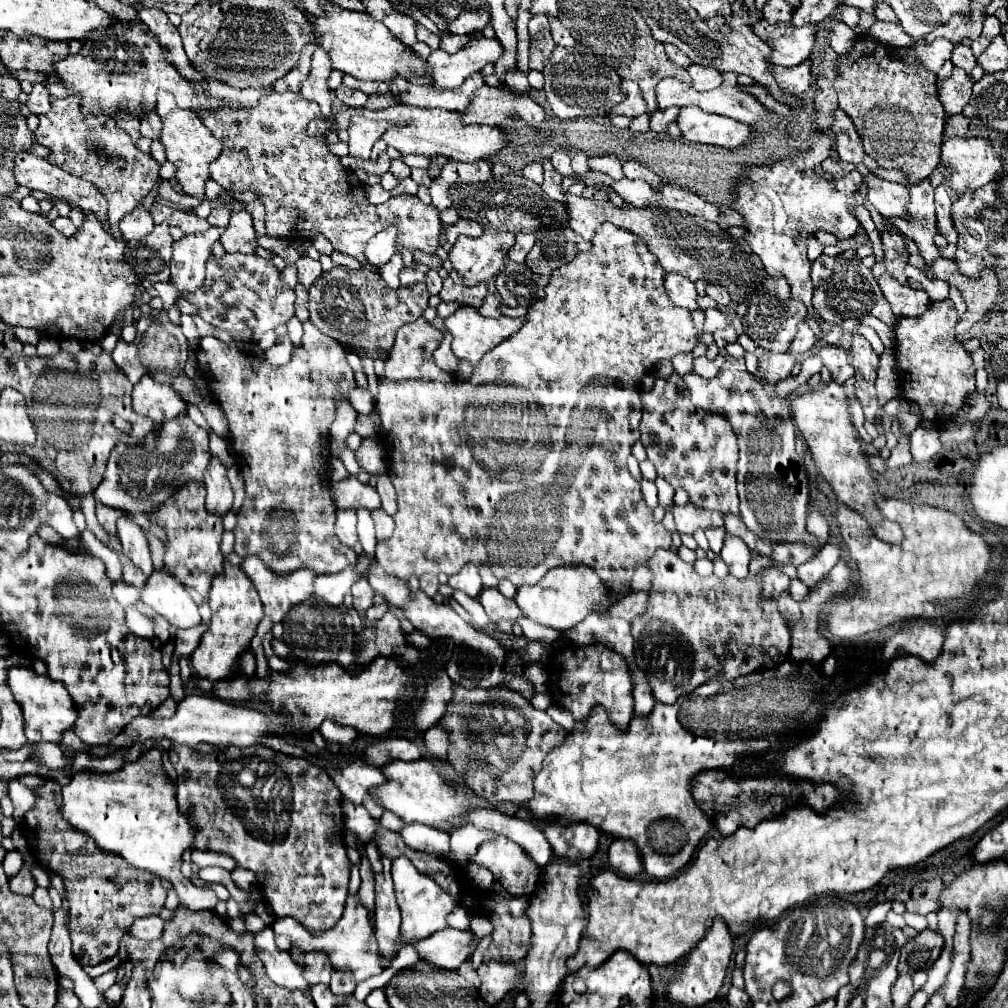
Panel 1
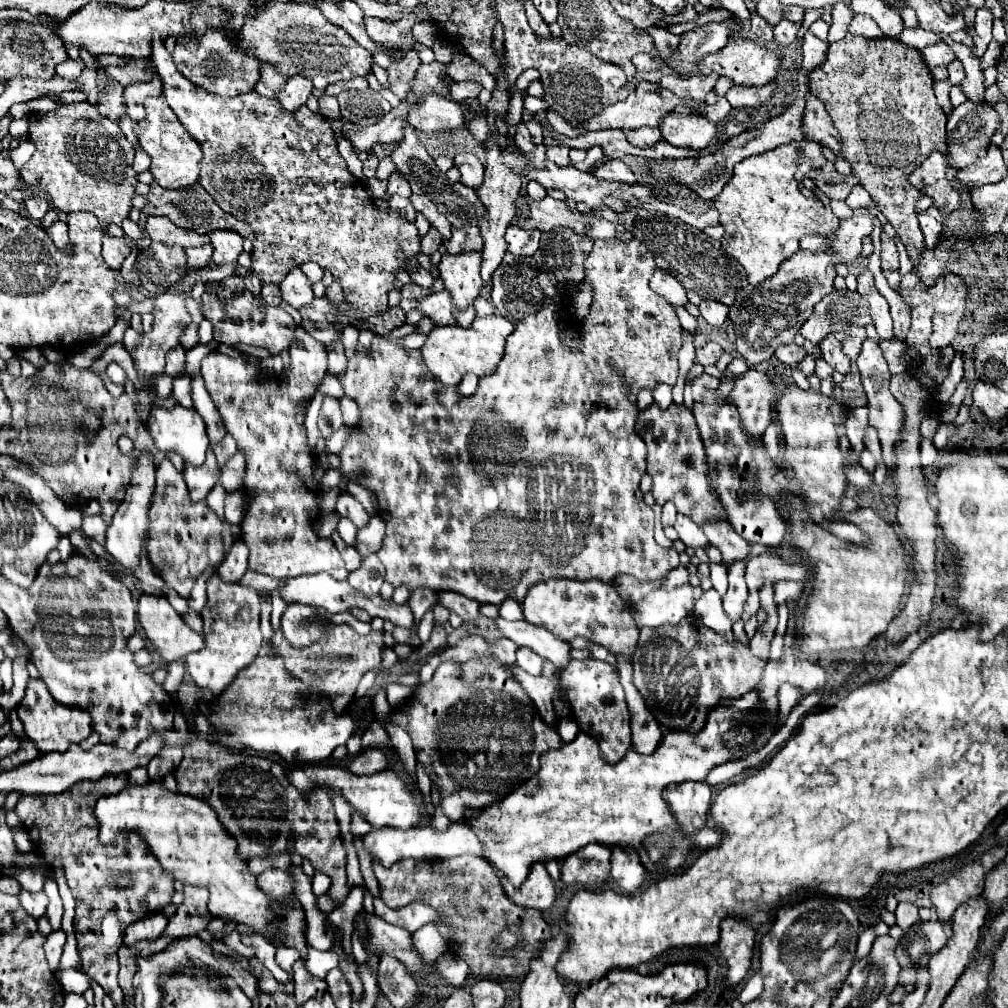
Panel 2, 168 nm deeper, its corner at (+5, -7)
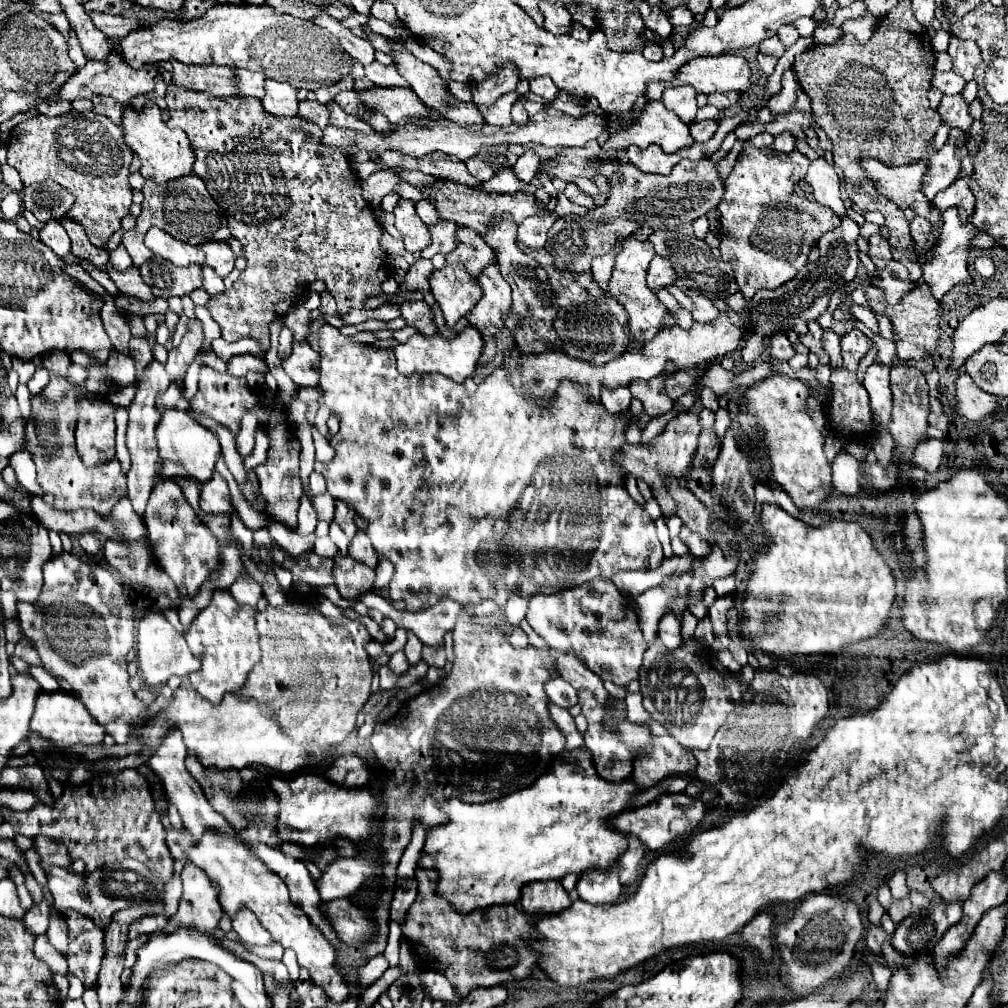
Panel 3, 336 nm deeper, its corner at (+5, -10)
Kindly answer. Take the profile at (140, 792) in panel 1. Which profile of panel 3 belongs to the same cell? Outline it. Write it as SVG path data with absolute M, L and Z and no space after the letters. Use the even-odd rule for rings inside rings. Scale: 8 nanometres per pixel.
M165 828L165 834L167 834L167 848L173 860L185 858L185 864L195 864L207 874L211 882L217 884L219 904L229 918L233 918L241 908L249 908L257 916L261 926L273 936L275 942L279 942L283 948L295 950L299 966L311 972L313 982L321 986L333 1002L347 1000L349 984L345 984L345 976L337 972L333 948L325 944L321 932L313 932L313 926L309 924L305 912L301 912L301 908L291 904L285 882L275 872L269 872L269 868L265 868L265 864L259 858L255 858L245 844L237 842L237 838L229 834L221 834L215 830L205 830L199 842L191 842L191 834L187 828L181 830Z

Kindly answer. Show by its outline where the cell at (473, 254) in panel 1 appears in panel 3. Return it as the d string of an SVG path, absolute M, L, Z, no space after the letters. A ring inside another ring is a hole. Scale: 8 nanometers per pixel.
M445 264L445 268L433 270L429 284L449 326L469 314L473 302L481 298L477 278L473 278L461 264Z

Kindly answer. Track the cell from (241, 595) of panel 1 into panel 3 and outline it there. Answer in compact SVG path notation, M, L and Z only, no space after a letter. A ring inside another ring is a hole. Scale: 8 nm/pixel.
M215 590L207 608L199 610L185 638L191 652L201 660L201 670L189 674L191 686L211 704L219 704L225 692L239 692L245 684L247 674L261 658L259 638L255 630L255 610L241 606L229 592Z

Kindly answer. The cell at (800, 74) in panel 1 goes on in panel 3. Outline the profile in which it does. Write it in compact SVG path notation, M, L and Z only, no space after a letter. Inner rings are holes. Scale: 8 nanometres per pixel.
M723 92L723 94L711 94L709 96L709 104L719 108L719 110L725 110L725 108L733 106L739 100L741 100L741 92Z

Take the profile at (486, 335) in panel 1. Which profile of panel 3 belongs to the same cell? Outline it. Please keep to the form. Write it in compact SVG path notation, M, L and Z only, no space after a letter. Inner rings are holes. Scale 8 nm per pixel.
M475 326L465 328L463 332L459 332L455 338L445 338L439 332L433 336L423 336L423 334L415 334L409 342L395 346L395 358L397 358L397 370L401 374L413 374L413 372L439 372L445 374L449 378L453 378L455 382L463 382L465 378L475 374L475 368L479 364L481 352L483 352L483 336Z

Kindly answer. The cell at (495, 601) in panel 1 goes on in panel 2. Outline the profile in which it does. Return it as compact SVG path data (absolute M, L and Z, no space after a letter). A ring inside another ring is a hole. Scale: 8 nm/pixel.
M497 617L495 623L505 637L515 641L519 647L529 647L543 659L551 661L559 671L569 665L569 661L571 661L569 641L561 641L547 629L535 627L527 621L505 621L505 619Z

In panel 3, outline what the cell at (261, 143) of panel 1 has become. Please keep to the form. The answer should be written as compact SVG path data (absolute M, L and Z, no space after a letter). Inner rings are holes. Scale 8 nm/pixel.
M177 84L167 86L165 100L171 112L169 126L181 128L195 150L197 160L193 172L207 184L233 236L243 244L247 268L229 290L213 294L205 306L227 342L251 336L269 350L269 322L279 320L291 306L299 304L305 286L313 280L327 284L327 290L337 300L339 316L345 316L349 308L365 308L369 298L383 294L381 282L389 276L387 254L381 248L383 228L377 224L371 204L362 196L361 180L349 158L337 146L321 142L323 130L317 124L301 116L277 120L263 110L257 98L215 98L203 92L189 92Z

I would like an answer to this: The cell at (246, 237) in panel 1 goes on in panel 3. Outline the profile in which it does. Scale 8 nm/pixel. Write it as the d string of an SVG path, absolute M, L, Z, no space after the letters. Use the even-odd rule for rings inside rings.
M205 242L201 244L201 250L205 252L205 264L215 268L215 272L225 278L235 268L235 254L227 242Z

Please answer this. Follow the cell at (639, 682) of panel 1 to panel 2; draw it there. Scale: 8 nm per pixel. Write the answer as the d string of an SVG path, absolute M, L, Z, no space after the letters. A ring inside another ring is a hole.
M619 661L621 667L621 685L625 689L627 695L627 705L629 705L629 713L631 713L631 735L633 735L633 751L641 753L641 755L649 755L657 749L663 733L659 723L655 721L653 713L649 713L643 697L639 695L639 691L635 689L633 681L631 681L631 665L627 665L625 661Z

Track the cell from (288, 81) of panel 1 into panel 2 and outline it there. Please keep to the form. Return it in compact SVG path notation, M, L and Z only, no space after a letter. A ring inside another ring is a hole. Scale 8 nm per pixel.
M265 65L265 67L261 67L261 77L259 77L257 85L255 85L255 91L257 91L259 95L263 95L263 97L275 99L277 93L283 89L285 81L287 81L287 79L285 79L281 73L277 73L277 71L273 69L273 65Z

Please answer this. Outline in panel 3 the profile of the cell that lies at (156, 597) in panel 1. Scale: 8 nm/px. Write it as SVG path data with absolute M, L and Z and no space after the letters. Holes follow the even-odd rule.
M147 610L143 618L139 620L137 628L137 660L139 660L139 670L141 678L145 680L147 686L157 686L165 684L171 676L187 676L193 670L201 668L201 662L191 654L187 640L181 632L177 632L165 614L157 610Z

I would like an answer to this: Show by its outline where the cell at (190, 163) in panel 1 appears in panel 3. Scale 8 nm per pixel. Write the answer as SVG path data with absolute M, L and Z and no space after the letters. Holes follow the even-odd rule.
M145 106L139 114L131 108L123 110L123 132L125 142L135 152L135 156L141 160L141 174L145 180L153 180L155 184L165 184L169 180L177 180L181 176L187 176L193 172L195 152L185 136L183 130L167 128L169 112L167 108L161 110L159 106Z

